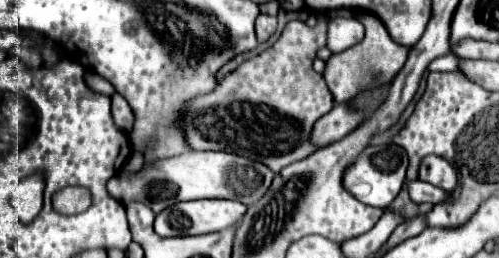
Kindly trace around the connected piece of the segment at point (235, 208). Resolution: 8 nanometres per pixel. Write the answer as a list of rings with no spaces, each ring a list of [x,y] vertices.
[[[199,199],[199,201],[185,201],[167,207],[163,213],[155,217],[155,233],[161,237],[177,237],[177,235],[205,235],[217,233],[235,225],[245,215],[247,207],[239,201],[225,201],[225,199]]]

